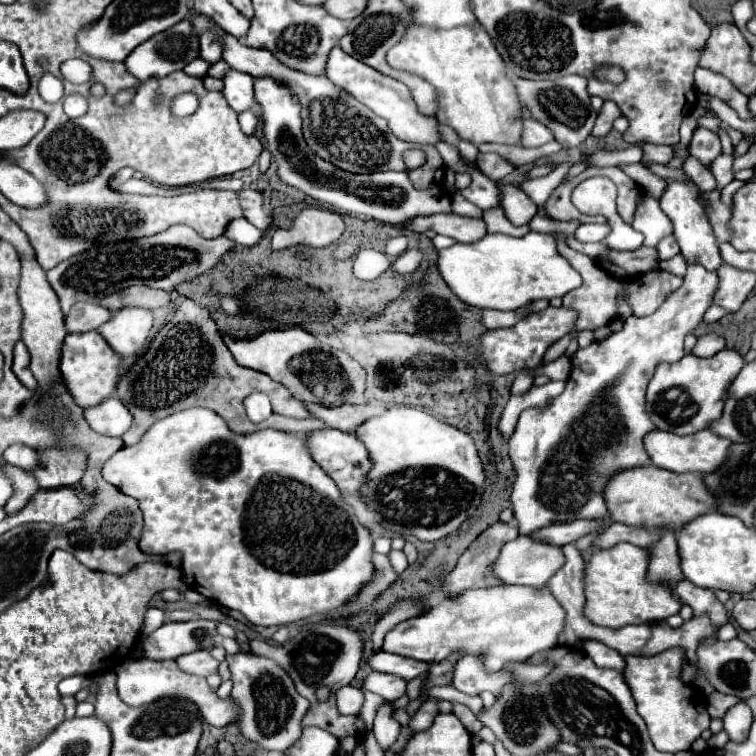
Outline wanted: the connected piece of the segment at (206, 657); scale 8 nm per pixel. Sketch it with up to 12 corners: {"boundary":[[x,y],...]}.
{"boundary":[[209,651],[179,657],[187,673],[207,677],[213,671]]}

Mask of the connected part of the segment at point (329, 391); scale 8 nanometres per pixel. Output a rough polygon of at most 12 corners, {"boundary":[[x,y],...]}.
{"boundary":[[305,329],[235,339],[233,359],[295,399],[365,403],[365,371]]}

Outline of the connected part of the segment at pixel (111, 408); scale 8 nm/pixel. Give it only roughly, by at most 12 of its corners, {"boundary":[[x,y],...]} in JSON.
{"boundary":[[115,395],[83,409],[95,433],[121,437],[133,421]]}

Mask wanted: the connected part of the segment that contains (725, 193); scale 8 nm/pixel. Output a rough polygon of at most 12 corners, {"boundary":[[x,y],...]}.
{"boundary":[[731,181],[723,191],[721,199],[727,207],[733,207],[733,195],[743,181]]}

